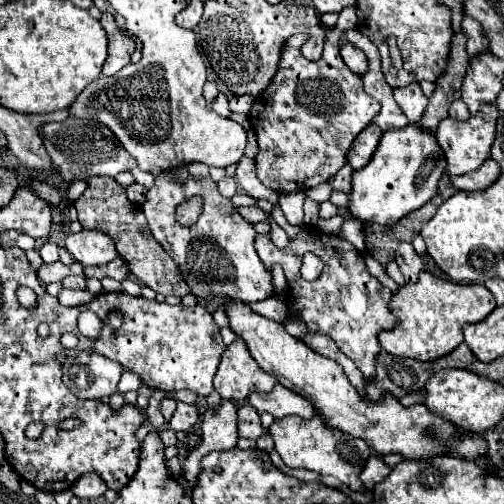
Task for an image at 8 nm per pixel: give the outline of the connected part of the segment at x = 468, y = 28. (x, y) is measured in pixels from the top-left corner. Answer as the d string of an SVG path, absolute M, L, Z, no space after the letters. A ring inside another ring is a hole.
M464 17L462 19L462 31L466 35L466 51L468 55L478 55L480 51L488 49L488 39L484 37L484 31L480 27L480 23L476 23L476 19L472 17Z

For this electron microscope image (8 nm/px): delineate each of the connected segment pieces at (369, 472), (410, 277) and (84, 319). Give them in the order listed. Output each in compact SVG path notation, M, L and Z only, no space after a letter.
M370 455L370 459L364 465L364 471L360 473L360 481L364 483L366 491L372 491L376 483L380 483L380 479L384 479L388 475L390 467L382 461L382 457L378 455Z
M400 243L396 249L396 263L400 265L400 271L408 283L416 283L418 273L424 269L422 257L414 251L410 243Z
M88 309L78 317L80 332L86 337L92 337L92 339L98 339L103 324L103 321L96 317L96 313L92 313Z

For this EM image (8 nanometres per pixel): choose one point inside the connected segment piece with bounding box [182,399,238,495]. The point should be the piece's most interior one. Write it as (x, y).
(218, 426)

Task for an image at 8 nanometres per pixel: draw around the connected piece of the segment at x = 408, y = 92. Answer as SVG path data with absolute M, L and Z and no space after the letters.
M410 83L406 87L396 87L394 99L410 123L418 123L418 119L422 119L424 109L428 105L428 97L422 93L418 83Z

